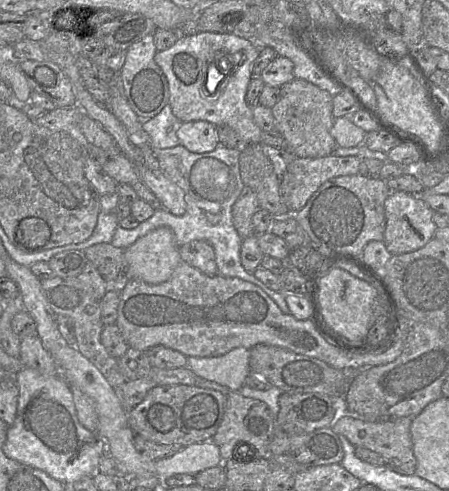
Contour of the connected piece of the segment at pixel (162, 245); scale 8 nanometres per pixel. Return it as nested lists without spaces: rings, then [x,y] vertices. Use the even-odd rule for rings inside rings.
[[[160,227],[140,237],[125,249],[122,281],[139,279],[148,284],[167,281],[182,262],[179,245],[169,227]]]

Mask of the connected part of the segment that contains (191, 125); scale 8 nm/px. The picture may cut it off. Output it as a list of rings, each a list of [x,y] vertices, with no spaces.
[[[207,121],[183,122],[177,131],[180,144],[193,153],[213,151],[219,144],[217,127]]]

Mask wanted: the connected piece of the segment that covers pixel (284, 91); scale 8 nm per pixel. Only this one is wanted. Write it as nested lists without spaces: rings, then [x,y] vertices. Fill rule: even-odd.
[[[302,79],[292,80],[280,88],[280,98],[272,107],[277,130],[286,141],[286,148],[298,158],[320,158],[331,155],[337,147],[331,135],[334,122],[333,96],[326,90]]]

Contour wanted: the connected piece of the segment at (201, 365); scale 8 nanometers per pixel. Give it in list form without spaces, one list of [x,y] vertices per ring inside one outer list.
[[[237,347],[215,357],[187,357],[189,367],[198,377],[214,381],[231,391],[238,391],[250,374],[250,349]]]

